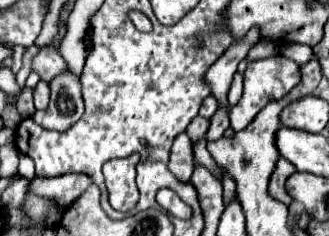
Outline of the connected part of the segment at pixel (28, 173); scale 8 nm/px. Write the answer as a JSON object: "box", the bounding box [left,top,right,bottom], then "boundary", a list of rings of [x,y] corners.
{"box":[18,151,35,180],"boundary":[[[18,151],[18,155],[20,157],[18,171],[19,173],[31,180],[35,177],[35,165],[33,160],[26,154]]]}

